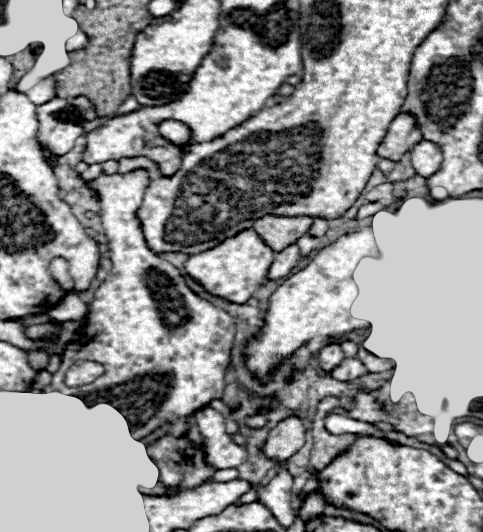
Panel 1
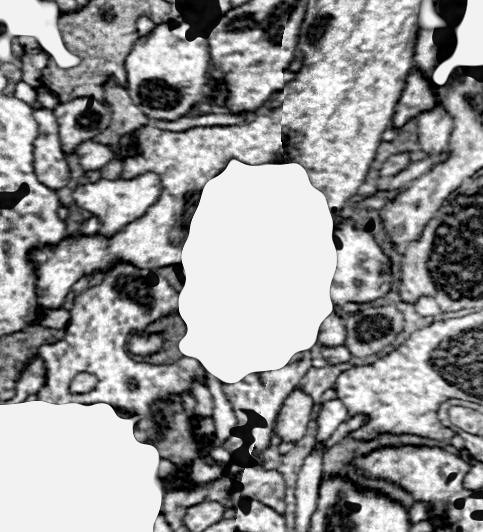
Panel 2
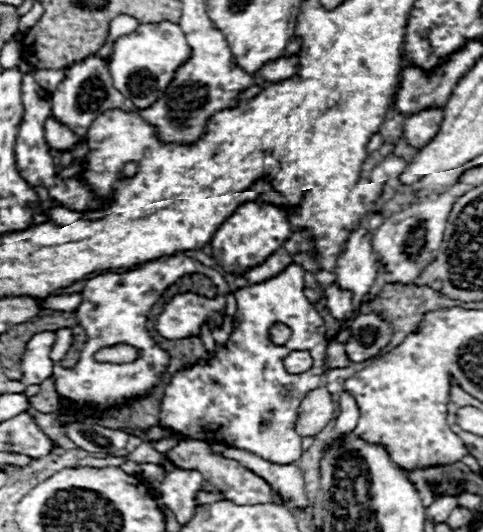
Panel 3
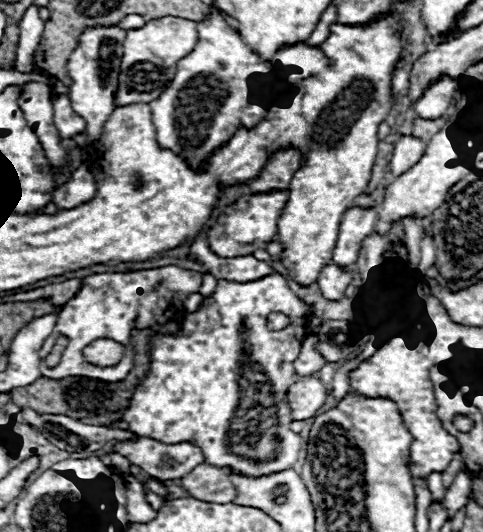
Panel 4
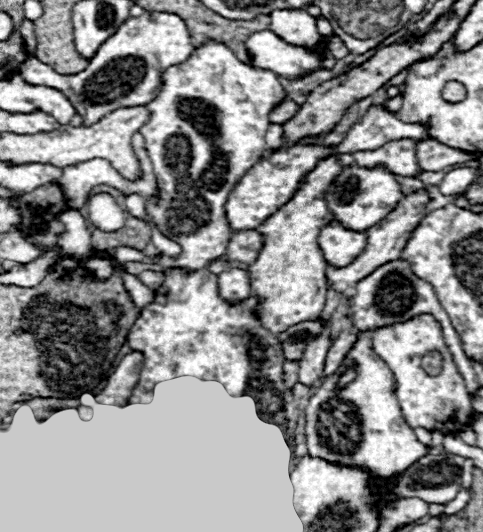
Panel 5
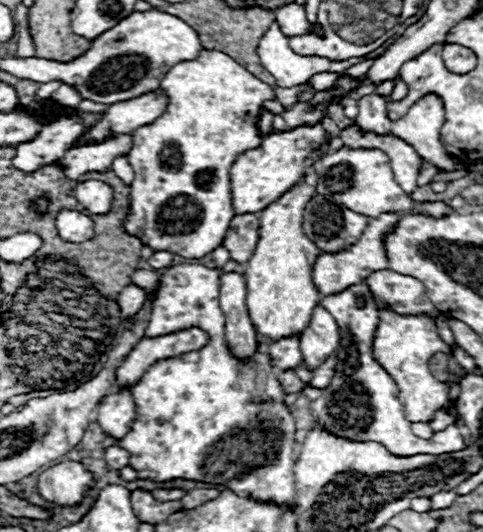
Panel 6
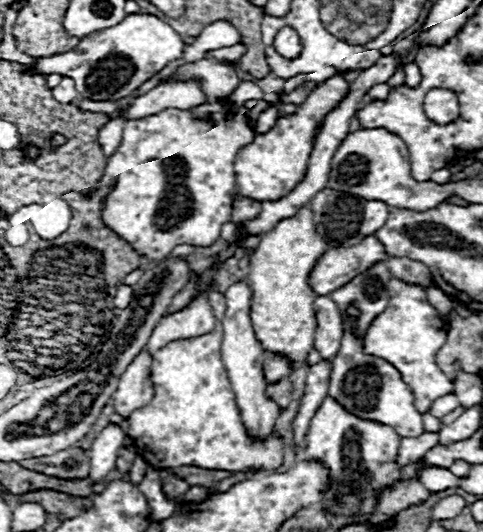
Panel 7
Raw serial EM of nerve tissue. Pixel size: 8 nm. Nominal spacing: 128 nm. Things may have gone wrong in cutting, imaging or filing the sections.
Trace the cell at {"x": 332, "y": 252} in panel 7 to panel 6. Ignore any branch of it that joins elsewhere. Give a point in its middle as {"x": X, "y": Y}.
{"x": 331, "y": 273}

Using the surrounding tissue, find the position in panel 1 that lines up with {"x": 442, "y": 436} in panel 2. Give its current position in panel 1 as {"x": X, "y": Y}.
{"x": 442, "y": 450}

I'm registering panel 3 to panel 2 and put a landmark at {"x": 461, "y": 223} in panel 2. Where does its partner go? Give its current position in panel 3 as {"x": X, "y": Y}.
{"x": 472, "y": 233}

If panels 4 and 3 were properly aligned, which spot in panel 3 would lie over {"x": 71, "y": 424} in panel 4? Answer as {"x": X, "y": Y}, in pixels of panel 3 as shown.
{"x": 85, "y": 422}

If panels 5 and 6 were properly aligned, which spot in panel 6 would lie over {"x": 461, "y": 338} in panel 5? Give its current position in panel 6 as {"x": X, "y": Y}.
{"x": 465, "y": 341}

